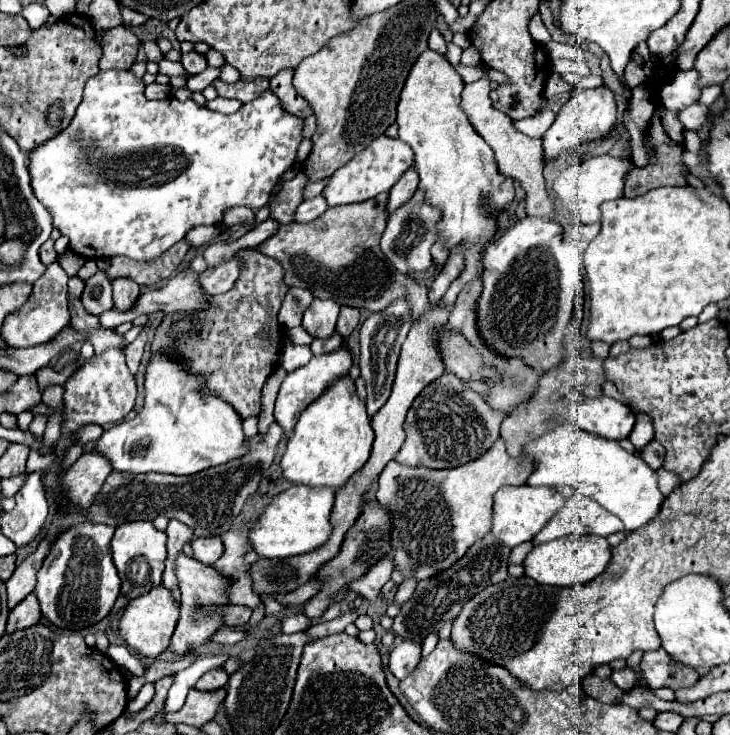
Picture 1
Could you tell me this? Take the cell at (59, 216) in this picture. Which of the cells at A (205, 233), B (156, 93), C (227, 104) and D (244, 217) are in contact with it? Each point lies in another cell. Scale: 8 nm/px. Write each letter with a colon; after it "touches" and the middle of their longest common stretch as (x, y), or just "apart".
A: touches (200, 226)
B: touches (152, 98)
C: touches (220, 111)
D: touches (235, 207)

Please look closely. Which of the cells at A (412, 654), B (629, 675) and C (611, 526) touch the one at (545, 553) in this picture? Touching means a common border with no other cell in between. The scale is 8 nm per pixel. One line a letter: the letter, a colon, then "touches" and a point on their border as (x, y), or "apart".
A: apart
B: apart
C: touches (571, 534)

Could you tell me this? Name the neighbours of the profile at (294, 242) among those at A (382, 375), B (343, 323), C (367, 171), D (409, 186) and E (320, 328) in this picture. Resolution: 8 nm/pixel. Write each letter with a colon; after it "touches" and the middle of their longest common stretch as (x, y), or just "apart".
A: touches (395, 301)
B: touches (350, 305)
C: touches (359, 201)
D: touches (386, 204)
E: touches (330, 298)

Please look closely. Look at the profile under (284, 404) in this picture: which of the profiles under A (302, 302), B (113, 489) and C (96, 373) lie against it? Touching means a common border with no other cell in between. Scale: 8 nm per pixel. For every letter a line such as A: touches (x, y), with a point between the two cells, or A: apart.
A: apart
B: touches (280, 427)
C: apart

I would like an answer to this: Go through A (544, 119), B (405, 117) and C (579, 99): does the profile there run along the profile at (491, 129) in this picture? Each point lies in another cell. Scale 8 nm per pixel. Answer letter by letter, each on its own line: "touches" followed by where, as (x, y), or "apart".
A: touches (524, 133)
B: touches (481, 135)
C: touches (542, 151)

